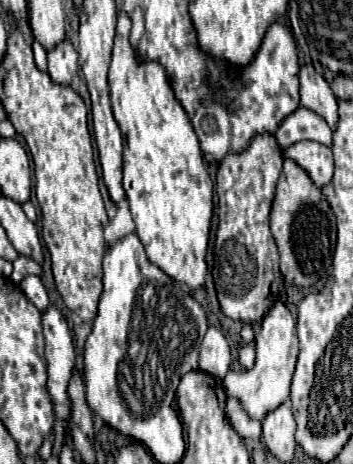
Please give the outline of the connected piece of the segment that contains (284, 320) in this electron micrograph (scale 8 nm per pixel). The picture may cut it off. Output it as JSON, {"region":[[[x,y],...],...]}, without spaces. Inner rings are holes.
{"region":[[[277,301],[269,309],[269,313],[263,317],[261,331],[255,335],[255,345],[257,345],[255,367],[247,373],[229,371],[227,377],[223,379],[223,387],[225,387],[227,395],[237,397],[243,403],[245,411],[253,419],[261,421],[269,411],[277,409],[283,401],[289,399],[289,385],[291,385],[291,377],[295,371],[297,353],[299,353],[299,337],[297,337],[295,317],[283,301]]]}

